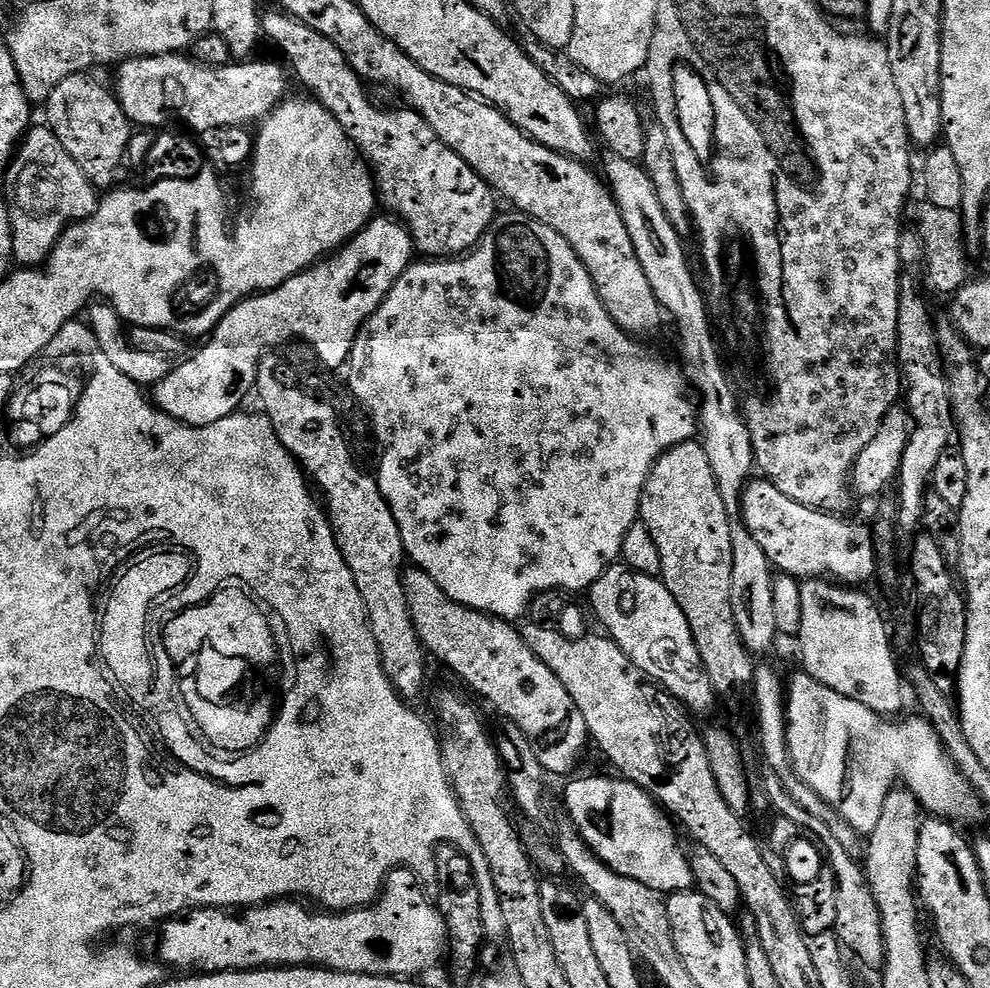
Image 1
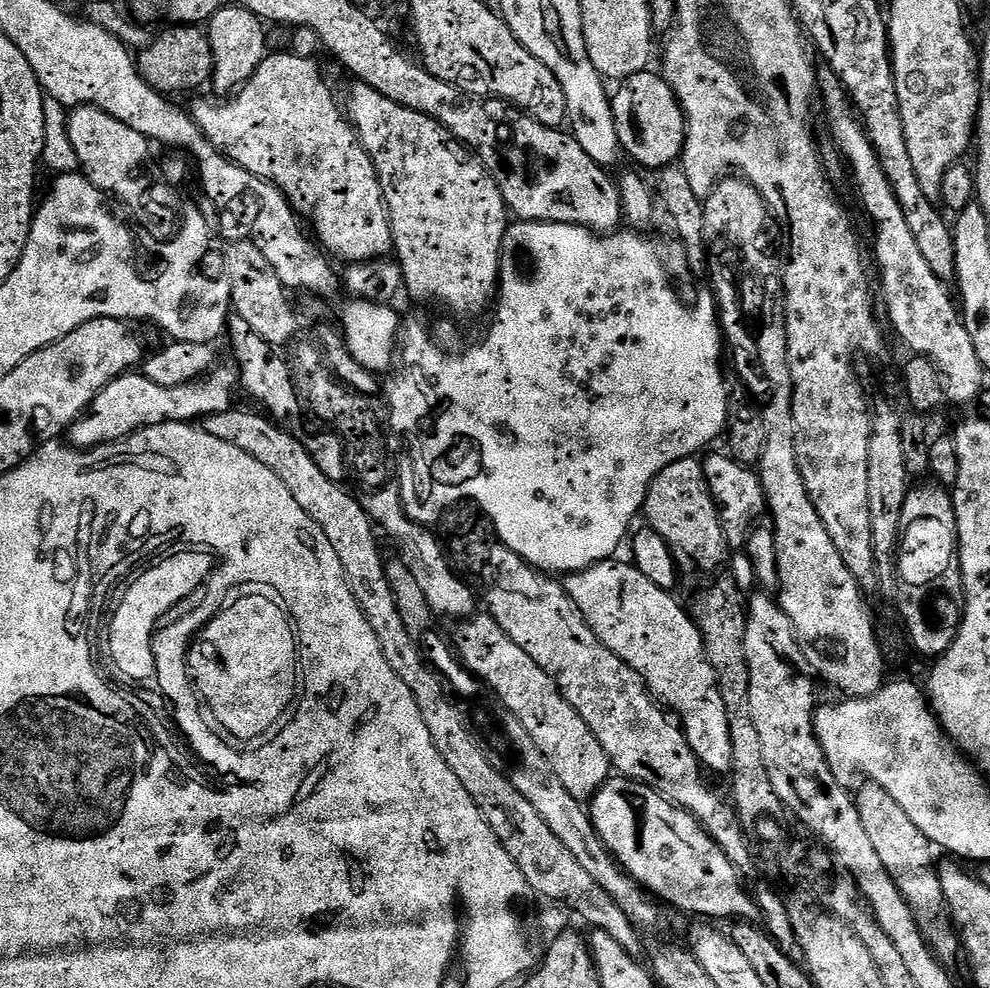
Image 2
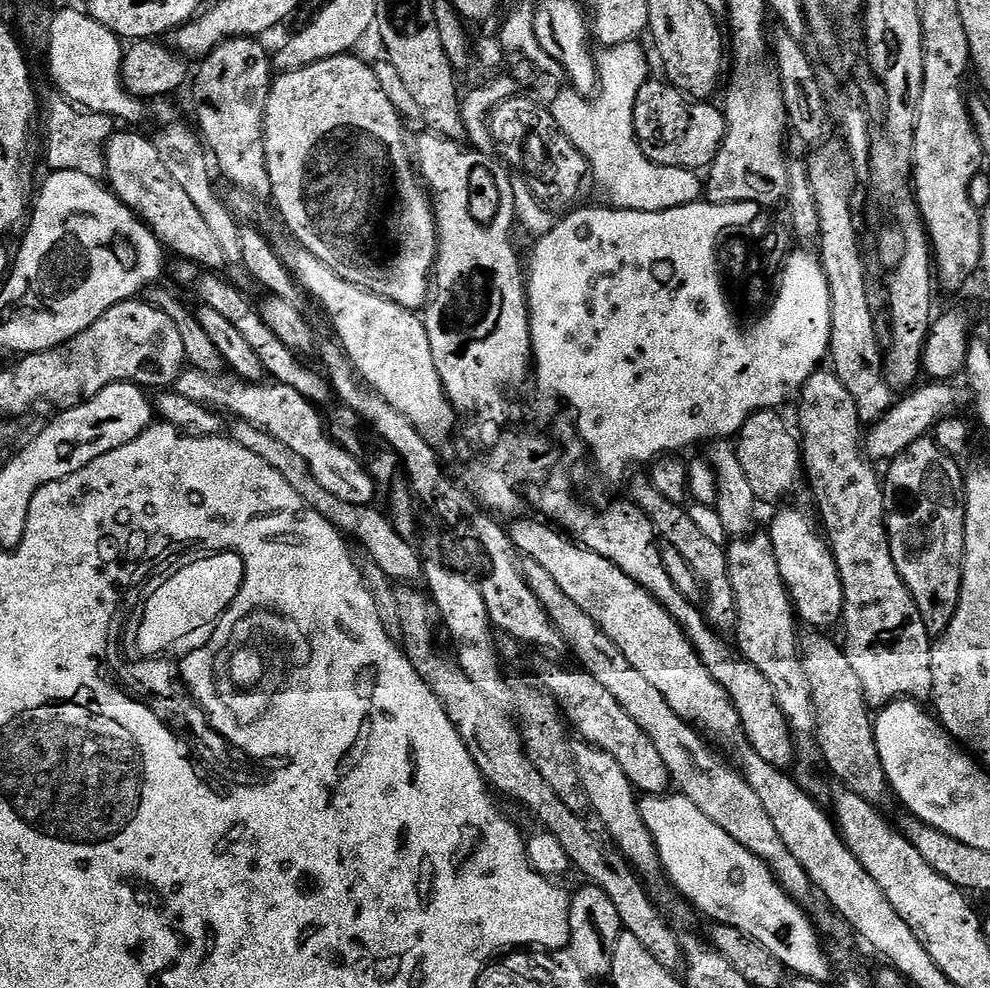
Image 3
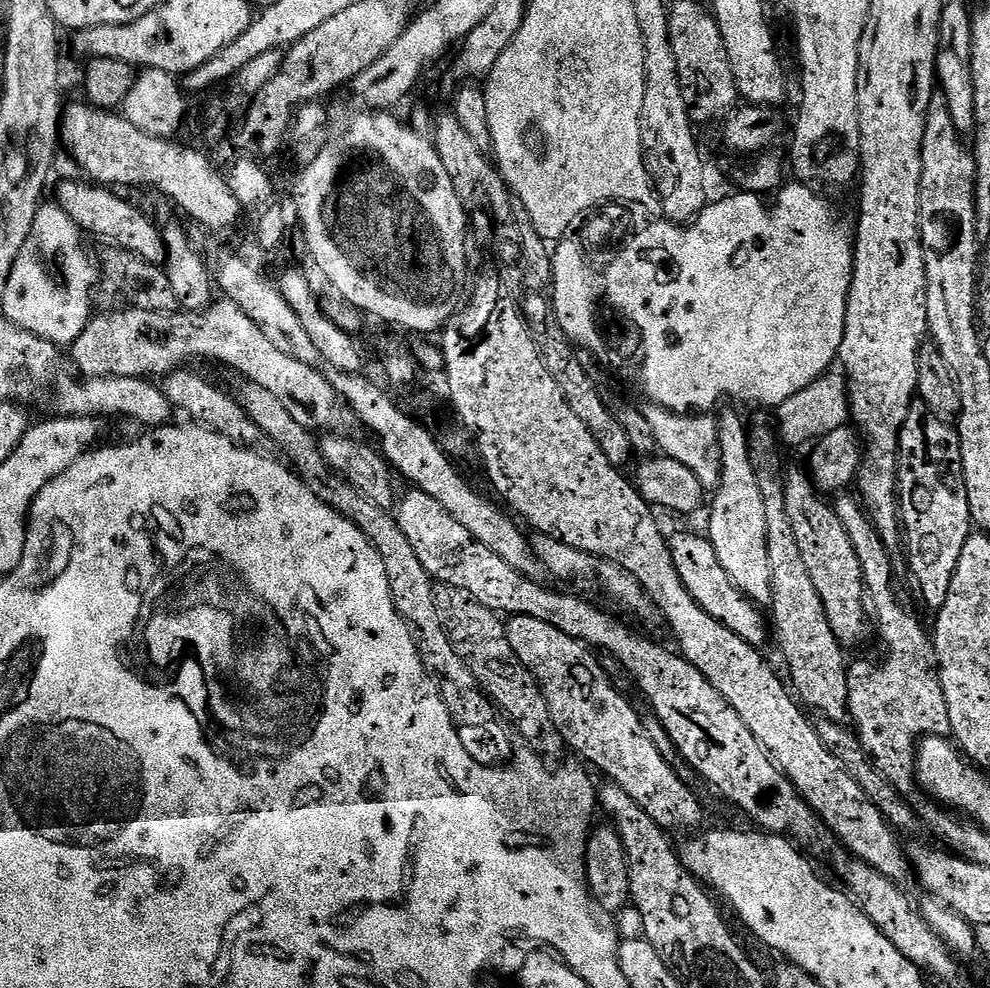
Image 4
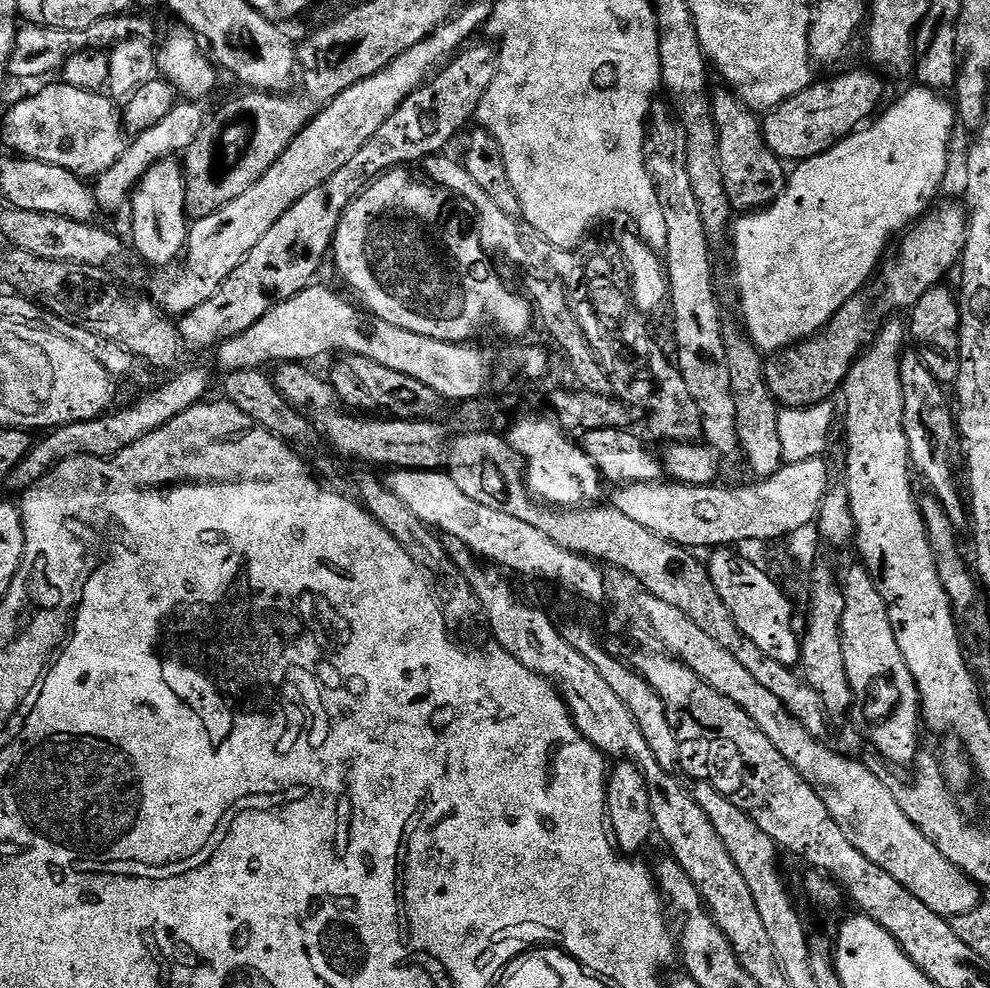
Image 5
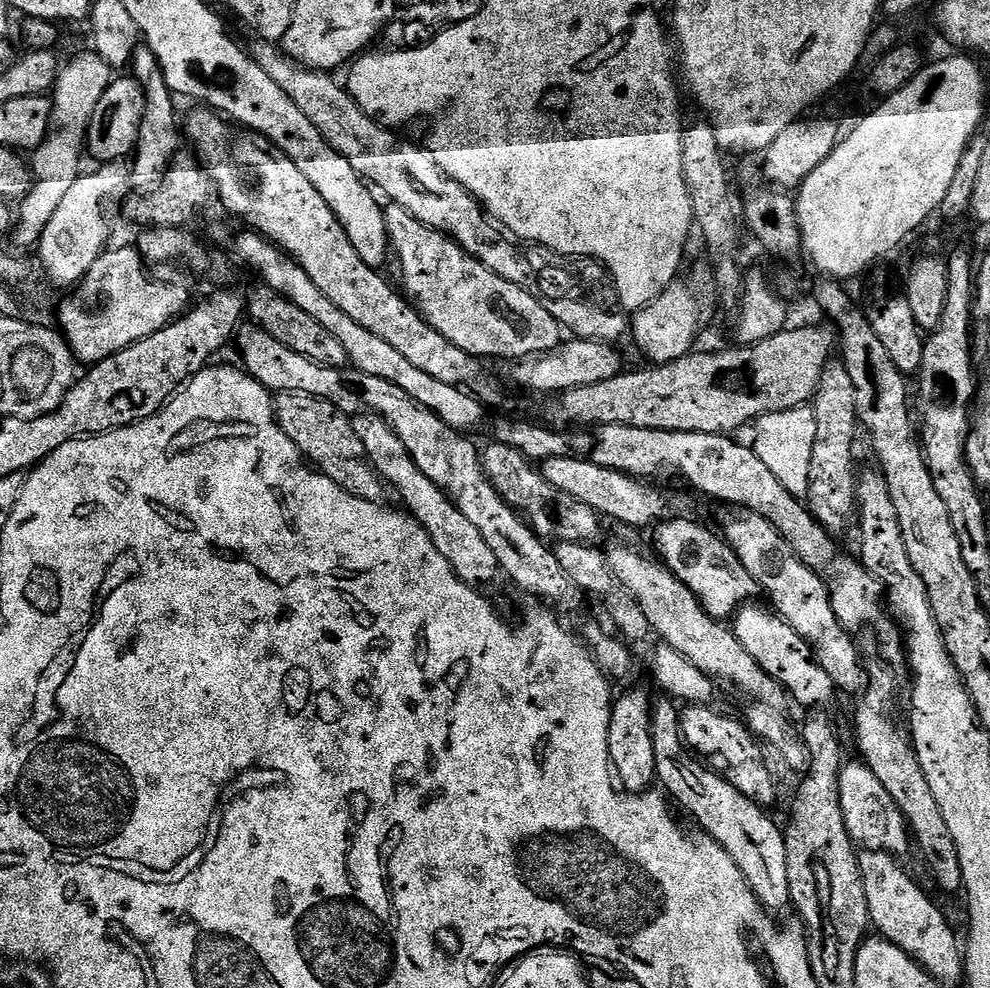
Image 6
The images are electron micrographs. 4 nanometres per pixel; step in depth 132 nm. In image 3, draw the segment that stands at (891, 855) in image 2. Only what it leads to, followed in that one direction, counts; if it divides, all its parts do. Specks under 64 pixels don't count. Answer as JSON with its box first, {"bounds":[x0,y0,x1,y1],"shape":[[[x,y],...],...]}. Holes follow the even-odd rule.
{"bounds":[800,630,890,805],"shape":[[[808,630],[800,636],[800,661],[806,670],[806,682],[810,682],[816,715],[815,747],[818,752],[820,748],[829,770],[843,787],[879,805],[880,799],[889,795],[890,785],[878,754],[873,713],[862,694],[862,682],[858,682],[858,674],[854,674],[854,666],[850,666],[843,647],[820,632],[823,631]]]}

